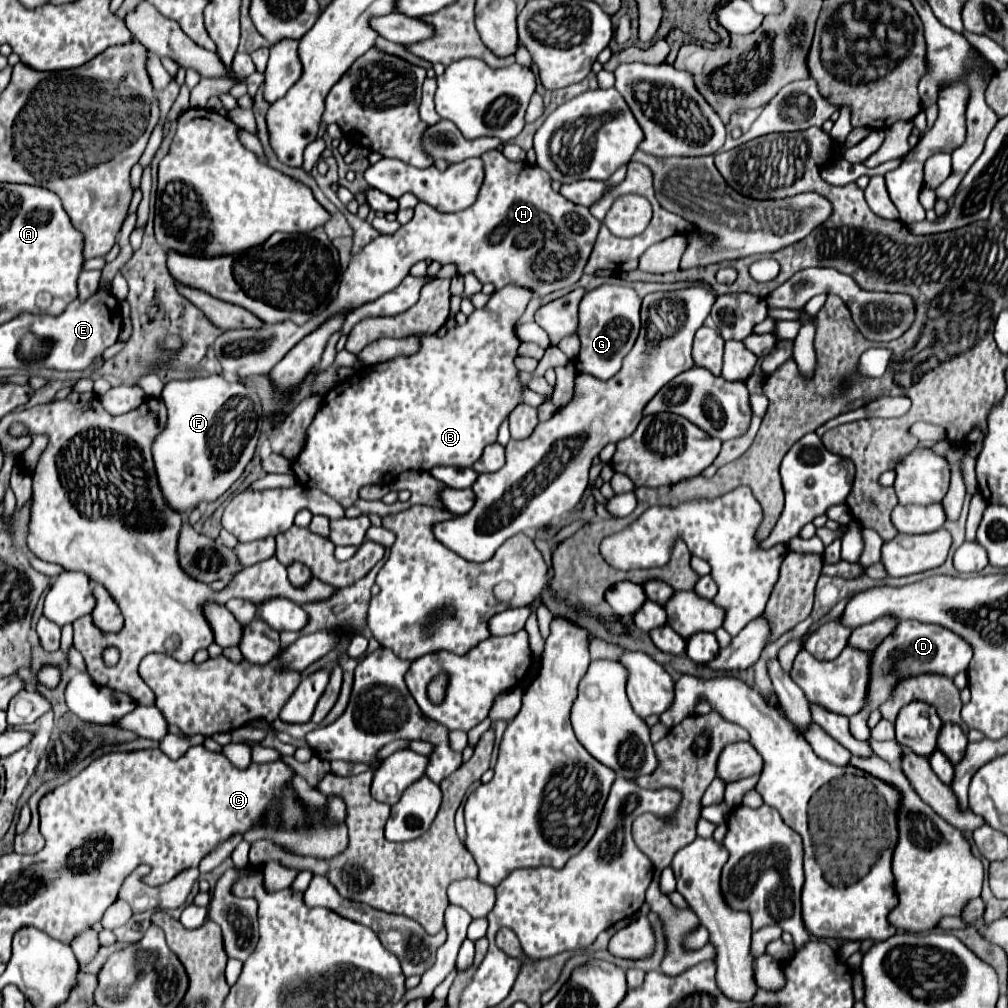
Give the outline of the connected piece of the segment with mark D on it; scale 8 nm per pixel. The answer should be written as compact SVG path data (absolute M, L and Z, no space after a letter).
M901 621L897 625L897 631L889 635L881 643L881 647L875 649L873 663L871 663L871 683L869 683L869 703L861 713L855 717L849 717L849 733L859 739L867 741L869 739L869 711L877 709L889 691L893 691L893 683L901 679L901 675L917 675L917 671L941 671L943 675L955 677L959 671L965 671L969 665L969 659L973 657L973 647L959 637L957 633L941 627L941 625L927 625L921 621Z

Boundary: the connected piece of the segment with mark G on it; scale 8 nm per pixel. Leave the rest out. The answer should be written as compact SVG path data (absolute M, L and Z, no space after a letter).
M601 285L589 291L579 307L577 335L581 339L581 349L575 357L575 369L579 373L587 373L603 381L611 379L621 369L623 357L631 351L631 347L637 341L641 329L639 309L641 309L641 299L631 287Z

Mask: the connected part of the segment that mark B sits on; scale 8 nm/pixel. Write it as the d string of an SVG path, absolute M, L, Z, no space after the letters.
M503 287L491 295L483 309L475 309L463 325L455 325L443 337L419 333L419 351L409 357L393 357L361 369L333 387L313 423L307 429L305 445L293 463L293 473L301 487L315 487L349 507L365 485L391 483L401 471L429 471L437 465L471 467L483 449L497 441L497 431L509 413L521 403L523 383L515 367L521 345L515 327L531 295L521 287Z

